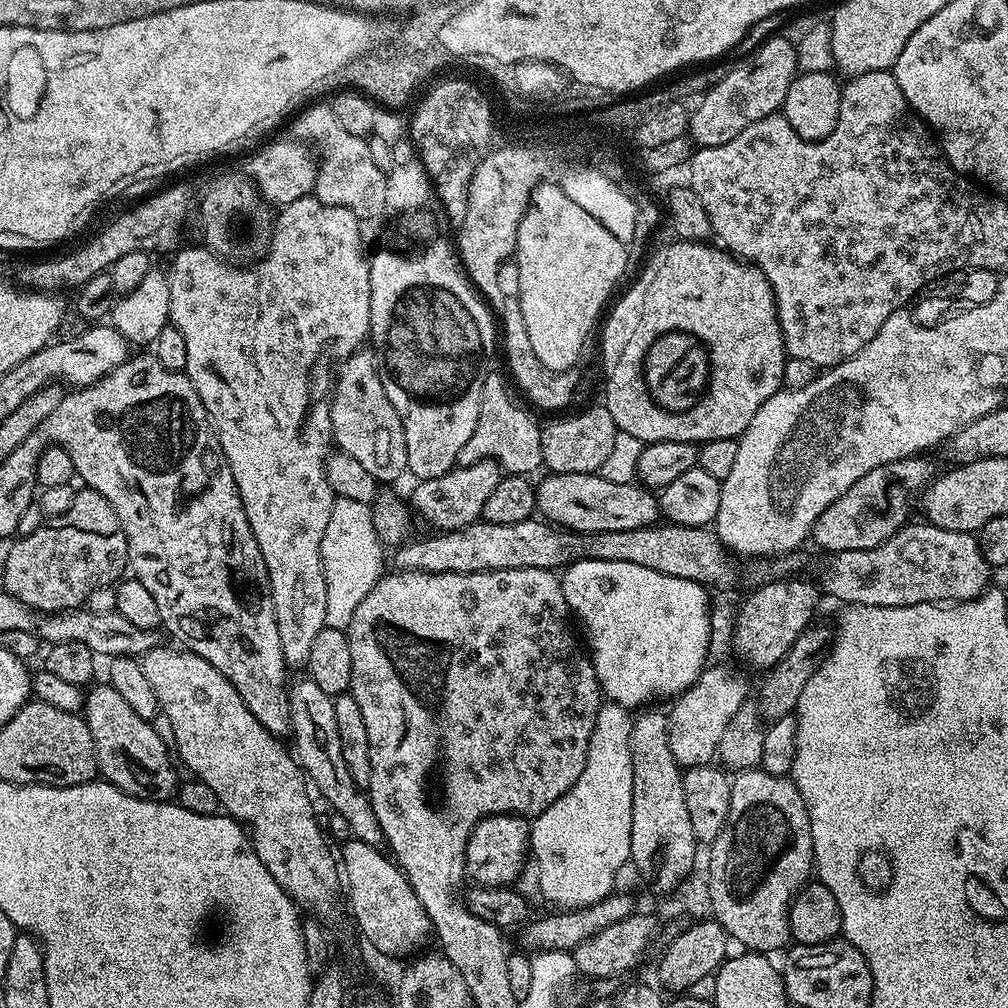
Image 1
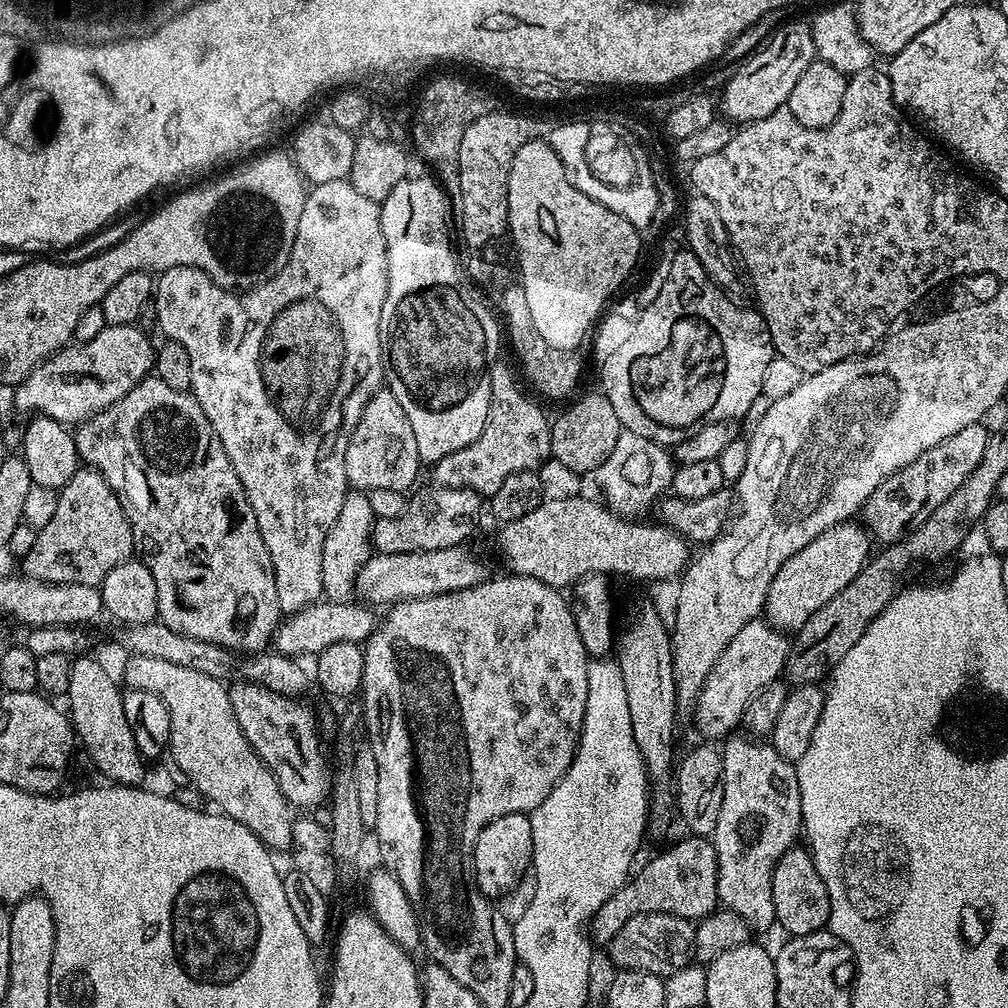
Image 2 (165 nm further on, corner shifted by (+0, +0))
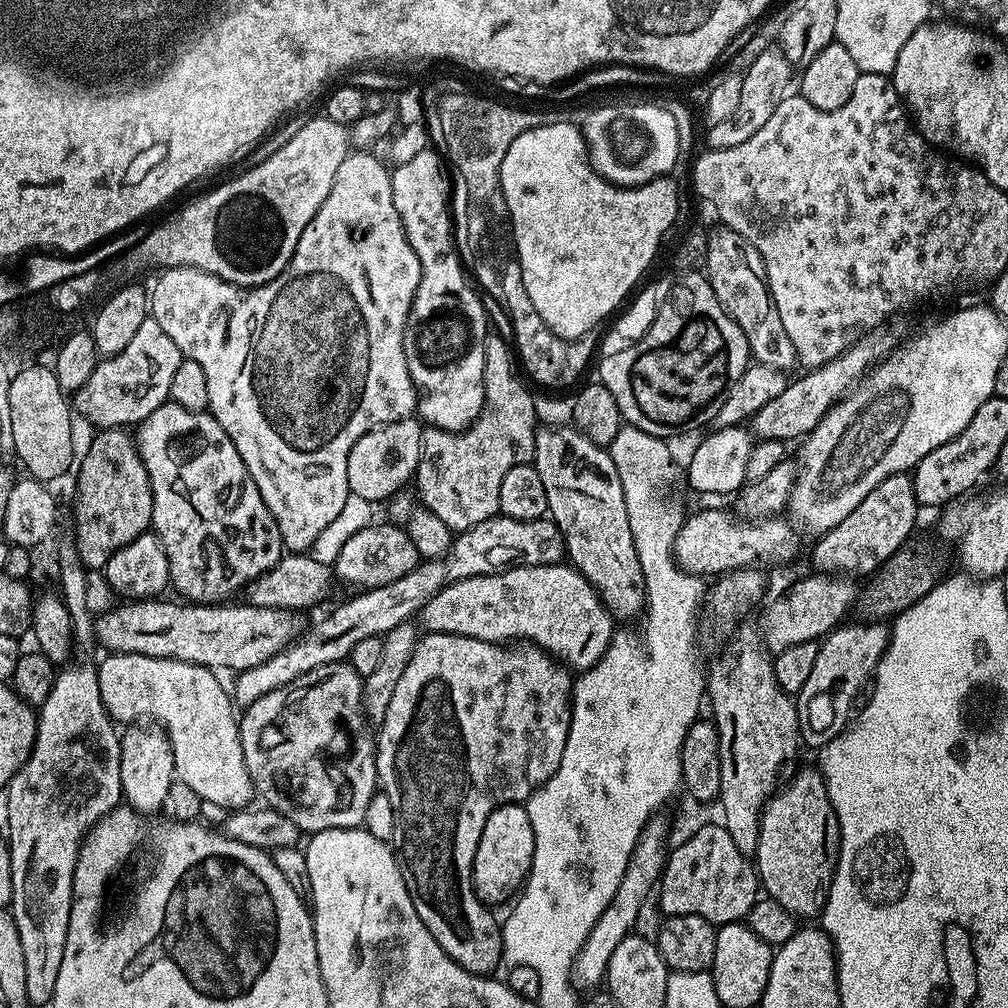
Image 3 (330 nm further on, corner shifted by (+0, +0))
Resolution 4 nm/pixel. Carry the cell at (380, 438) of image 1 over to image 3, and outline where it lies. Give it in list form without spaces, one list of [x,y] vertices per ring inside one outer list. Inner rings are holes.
[[[409,418],[390,422],[362,434],[358,442],[354,442],[354,450],[350,450],[350,458],[346,462],[346,478],[349,493],[358,498],[366,498],[373,502],[389,501],[399,493],[403,484],[413,479],[420,457],[420,433],[422,424],[419,419]]]

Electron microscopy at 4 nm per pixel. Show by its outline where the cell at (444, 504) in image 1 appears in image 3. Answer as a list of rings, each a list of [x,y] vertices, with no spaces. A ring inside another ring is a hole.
[[[373,522],[367,528],[358,530],[354,538],[342,546],[342,554],[338,554],[334,565],[334,576],[344,584],[353,584],[353,589],[367,590],[386,586],[390,582],[398,582],[410,570],[414,570],[421,562],[420,552],[412,547],[412,539],[407,531],[395,523],[379,524]],[[396,527],[396,528],[395,528]]]

